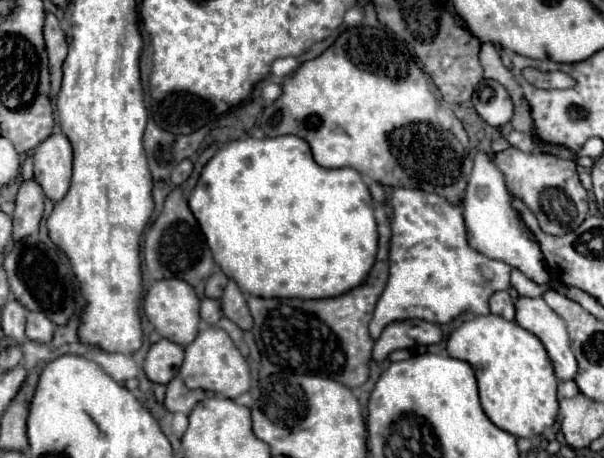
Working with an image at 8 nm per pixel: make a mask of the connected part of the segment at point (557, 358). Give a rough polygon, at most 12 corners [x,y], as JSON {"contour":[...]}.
{"contour":[[542,297],[516,299],[516,323],[546,347],[556,377],[576,379],[566,323]]}

